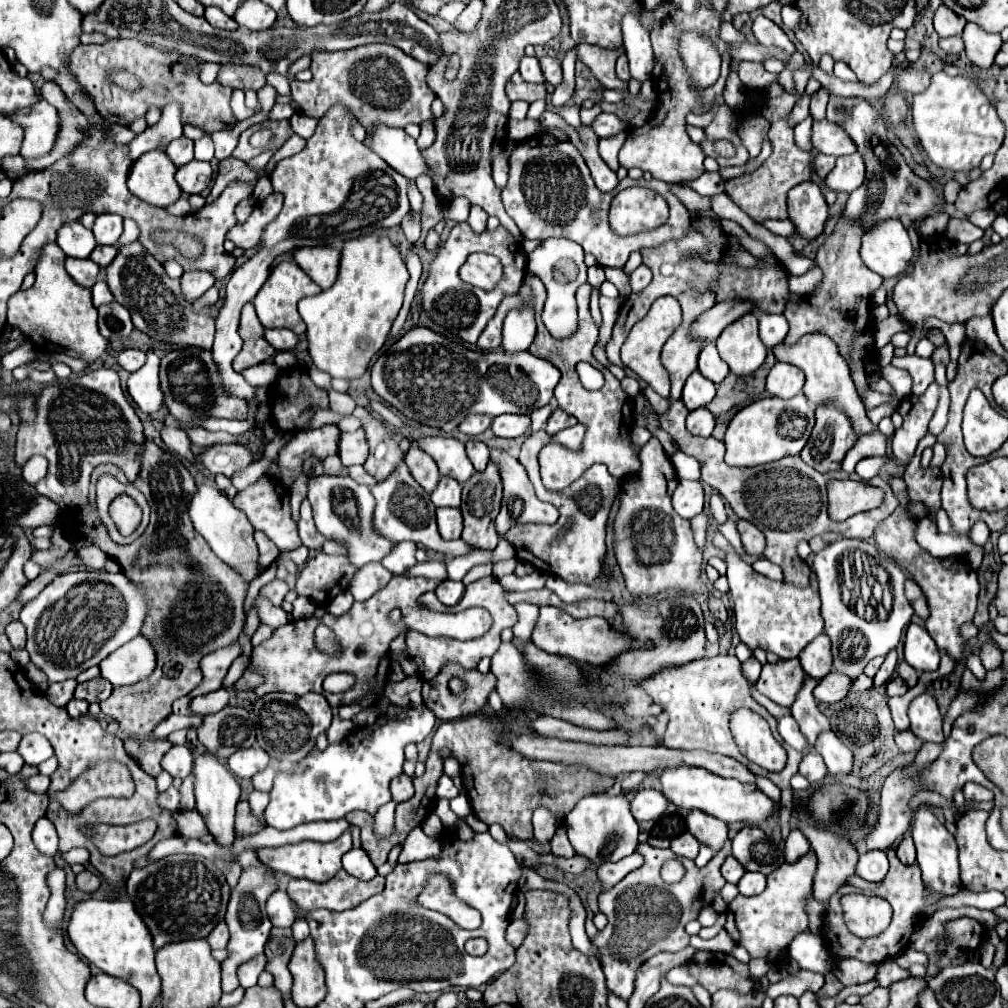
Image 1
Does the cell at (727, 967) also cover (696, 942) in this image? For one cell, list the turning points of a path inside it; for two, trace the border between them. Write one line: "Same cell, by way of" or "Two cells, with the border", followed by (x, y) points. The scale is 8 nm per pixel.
Two cells, with the border (696, 950), (709, 951), (710, 953), (725, 953), (726, 955), (730, 954)

